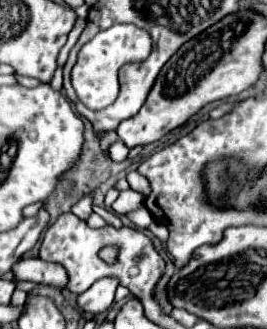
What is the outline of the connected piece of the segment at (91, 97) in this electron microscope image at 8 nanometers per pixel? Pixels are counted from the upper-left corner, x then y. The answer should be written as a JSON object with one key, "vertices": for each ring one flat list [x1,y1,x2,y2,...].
{"vertices":[[113,25,101,33,97,33,77,55,77,63,71,69,71,85,79,97,79,101,97,111,105,109,117,99,117,69,127,63,143,63,149,57,151,39,147,31,133,25]]}

